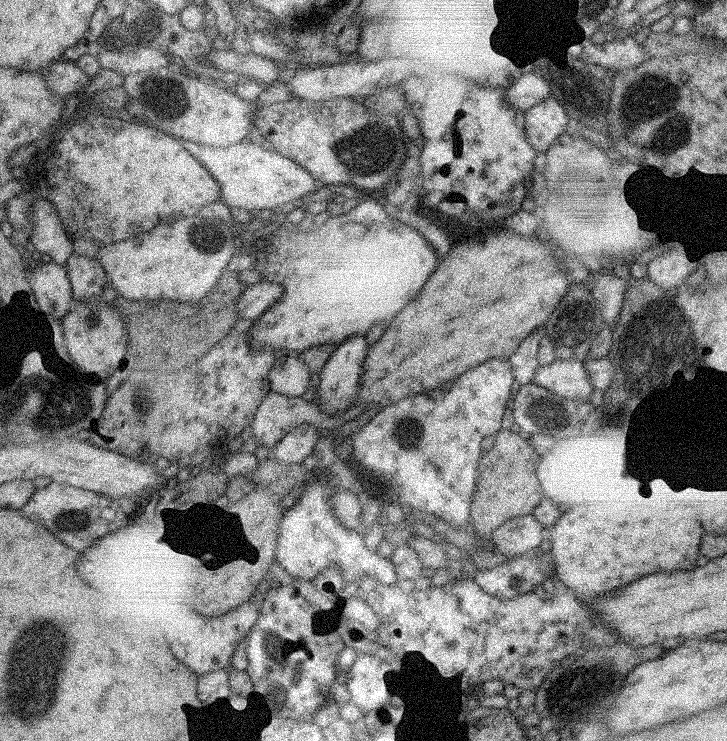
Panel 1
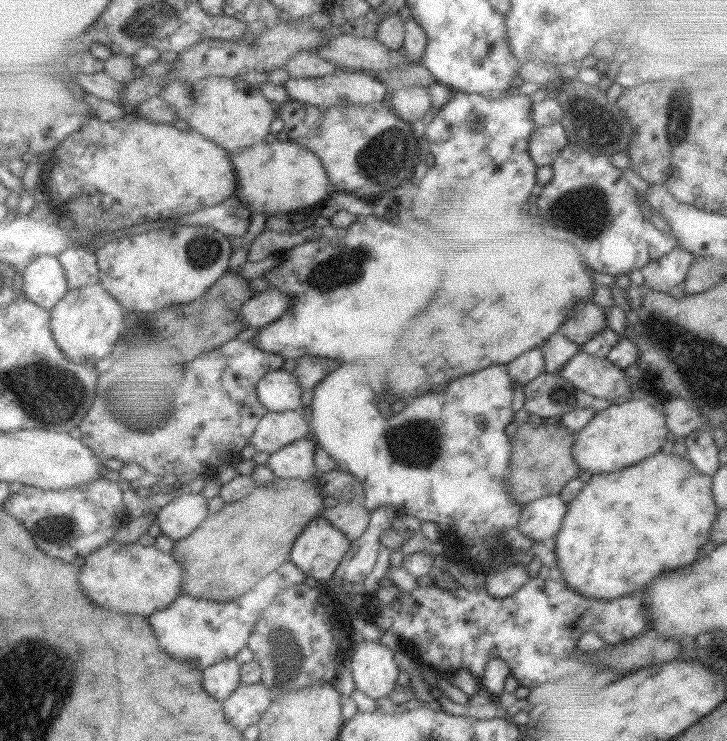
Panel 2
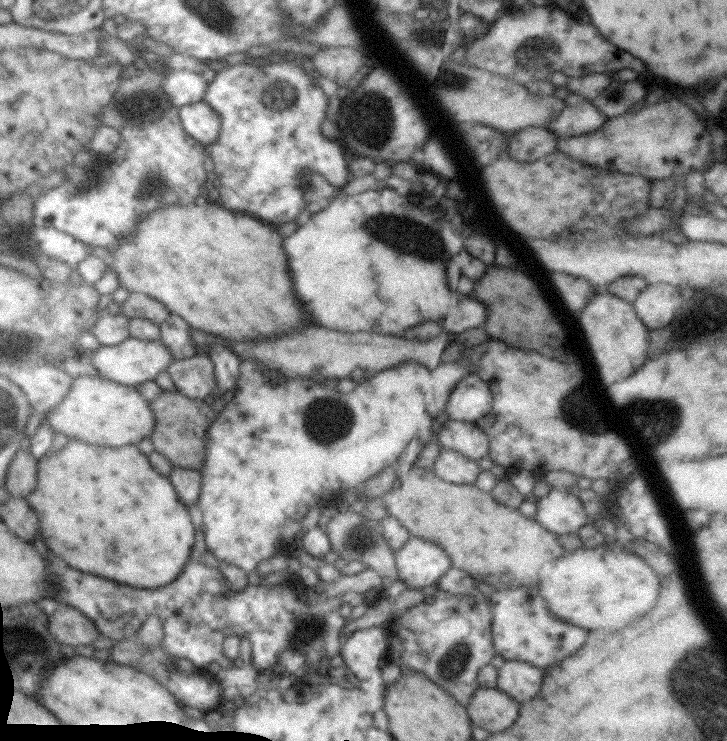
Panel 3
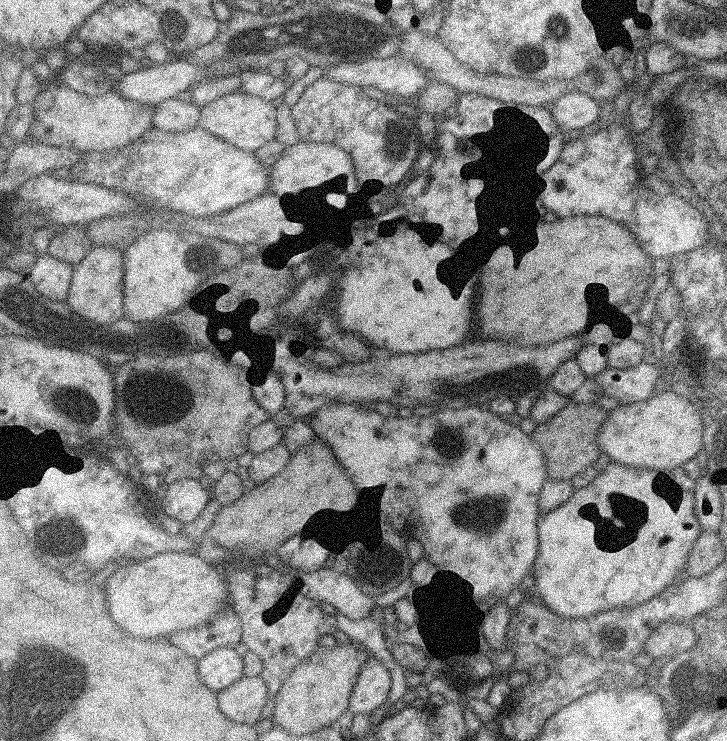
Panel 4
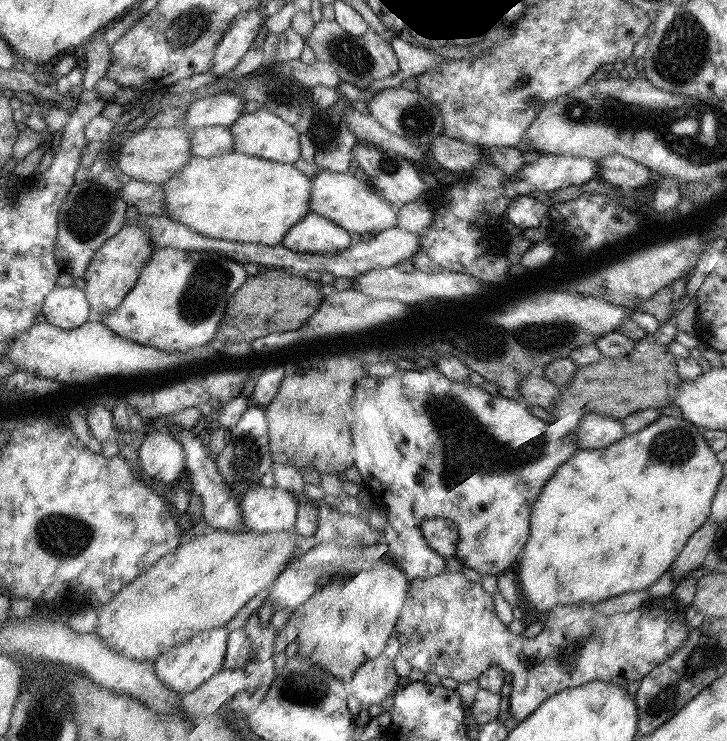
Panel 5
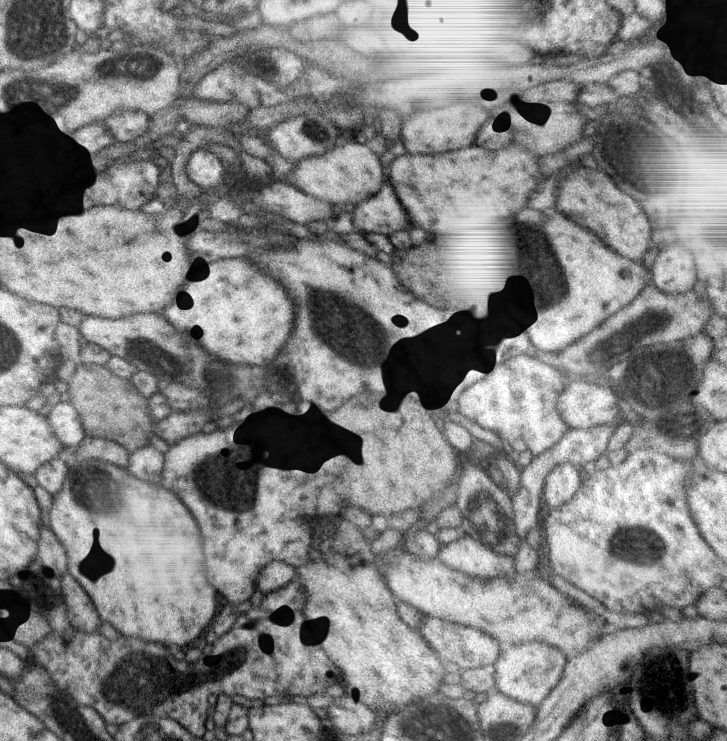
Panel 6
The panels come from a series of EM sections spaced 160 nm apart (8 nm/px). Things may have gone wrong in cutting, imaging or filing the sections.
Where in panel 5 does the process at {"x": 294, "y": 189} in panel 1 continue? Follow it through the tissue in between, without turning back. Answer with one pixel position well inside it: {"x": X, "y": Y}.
{"x": 352, "y": 203}

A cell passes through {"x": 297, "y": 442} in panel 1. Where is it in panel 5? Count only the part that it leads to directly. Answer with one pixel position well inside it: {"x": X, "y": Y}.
{"x": 249, "y": 456}

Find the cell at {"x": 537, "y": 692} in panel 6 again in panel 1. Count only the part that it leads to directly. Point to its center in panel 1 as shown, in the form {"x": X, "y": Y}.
{"x": 212, "y": 691}

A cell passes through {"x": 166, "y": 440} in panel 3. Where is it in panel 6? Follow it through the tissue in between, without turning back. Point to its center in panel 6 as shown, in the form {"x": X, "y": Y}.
{"x": 110, "y": 410}

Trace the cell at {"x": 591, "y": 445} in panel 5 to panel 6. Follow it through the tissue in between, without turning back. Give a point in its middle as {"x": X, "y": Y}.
{"x": 147, "y": 464}

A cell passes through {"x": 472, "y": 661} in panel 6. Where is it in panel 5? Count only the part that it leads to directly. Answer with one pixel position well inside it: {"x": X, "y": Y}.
{"x": 406, "y": 545}

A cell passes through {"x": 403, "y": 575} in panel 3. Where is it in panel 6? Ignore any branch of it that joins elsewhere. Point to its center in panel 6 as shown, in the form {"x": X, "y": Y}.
{"x": 466, "y": 555}

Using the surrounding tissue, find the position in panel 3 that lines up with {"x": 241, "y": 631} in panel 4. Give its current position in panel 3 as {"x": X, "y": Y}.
{"x": 498, "y": 639}

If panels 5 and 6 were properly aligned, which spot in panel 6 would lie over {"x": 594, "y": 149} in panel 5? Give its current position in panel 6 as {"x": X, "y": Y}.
{"x": 130, "y": 111}

